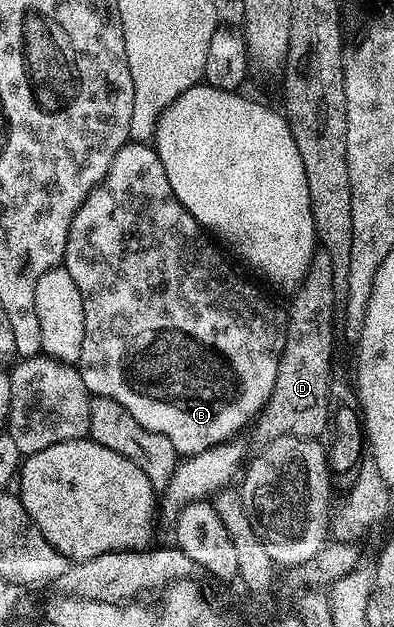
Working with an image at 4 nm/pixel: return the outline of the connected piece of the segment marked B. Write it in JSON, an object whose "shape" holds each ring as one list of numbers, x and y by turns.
{"shape":[[129,143,116,152,106,175,94,186,74,215,62,262,63,268,70,271,70,279,78,283,78,291,82,291,86,323,86,331,82,335,82,355,78,362,82,383,86,383,89,394,122,403,122,407,126,407,126,411,130,411,130,415,134,415,142,427,158,431,158,435,166,435,180,455,201,453,235,438,239,434,236,432,260,413,274,391,274,379,278,379,278,363,282,359,288,330,285,310,271,305,250,282,243,281,228,266,227,259,208,242,207,236,209,234,182,207,182,203,178,203,174,191,170,191,166,167,162,167,162,159,158,159,155,148,146,143]]}

